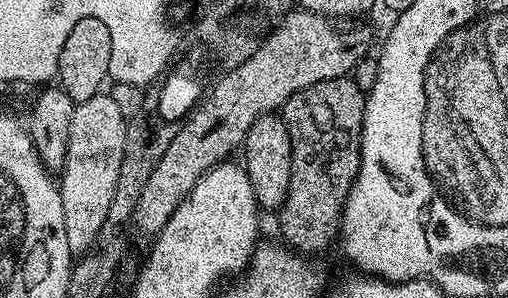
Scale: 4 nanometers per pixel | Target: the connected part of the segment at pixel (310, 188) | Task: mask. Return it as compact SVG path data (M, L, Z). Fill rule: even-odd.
M351 77L334 79L333 81L321 81L309 89L301 89L301 93L293 93L293 97L289 97L289 101L283 103L281 108L281 118L287 122L289 137L291 138L291 180L289 181L287 200L283 203L283 206L279 208L277 218L279 218L279 231L283 234L284 240L282 239L282 242L286 244L288 248L312 257L311 255L317 254L318 251L325 250L334 239L336 242L337 236L341 231L343 206L351 192L351 186L355 180L355 174L359 172L359 138L361 137L361 129L363 128L366 104L365 92L356 85L354 78Z

